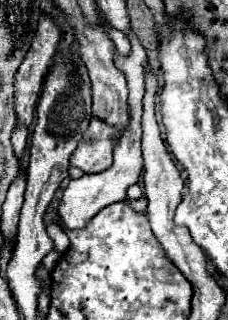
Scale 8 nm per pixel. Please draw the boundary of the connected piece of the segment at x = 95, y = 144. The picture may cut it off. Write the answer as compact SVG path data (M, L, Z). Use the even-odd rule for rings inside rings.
M92 118L88 130L84 132L78 148L74 150L70 164L84 170L86 174L102 172L112 166L112 152L122 136L120 130L104 124L98 118Z

